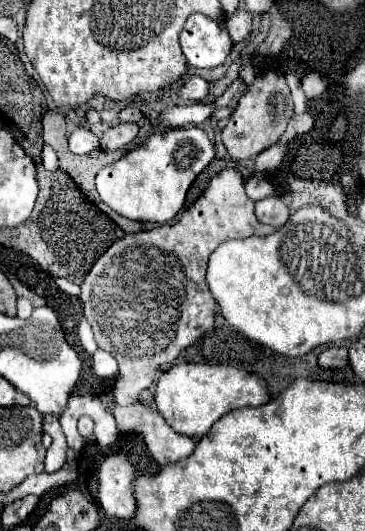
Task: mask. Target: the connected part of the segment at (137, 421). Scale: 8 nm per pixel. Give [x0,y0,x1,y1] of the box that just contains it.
[110,403,196,465]

